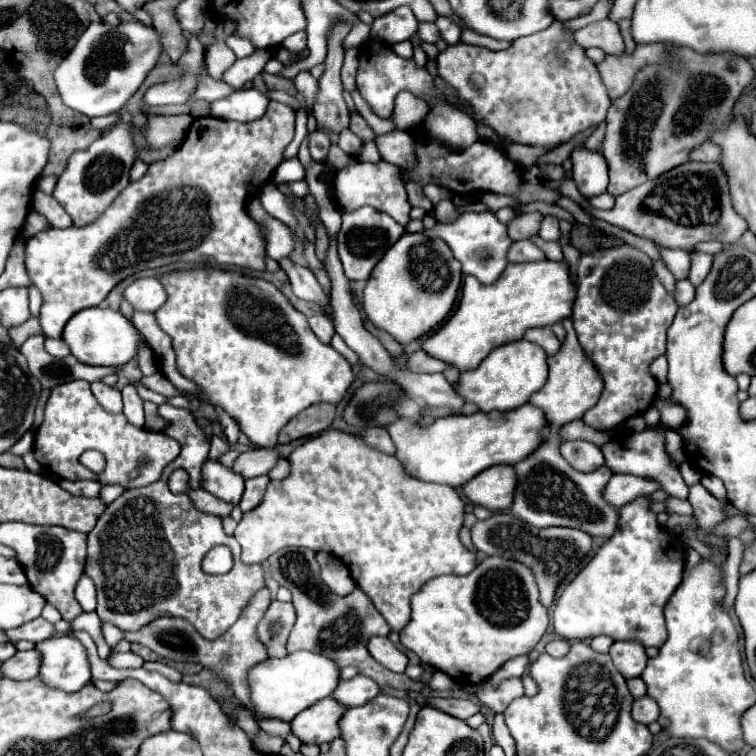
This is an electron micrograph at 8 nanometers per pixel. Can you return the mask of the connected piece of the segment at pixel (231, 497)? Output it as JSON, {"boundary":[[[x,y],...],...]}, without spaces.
{"boundary":[[[208,459],[202,467],[201,487],[218,499],[238,505],[244,493],[244,477],[234,473],[231,468]]]}

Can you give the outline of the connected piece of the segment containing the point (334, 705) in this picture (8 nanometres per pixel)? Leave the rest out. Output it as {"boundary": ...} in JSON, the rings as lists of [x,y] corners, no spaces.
{"boundary":[[[332,697],[318,701],[318,705],[312,705],[310,709],[294,717],[294,721],[290,723],[292,731],[300,737],[302,743],[330,743],[340,735],[340,719],[344,717],[346,709],[348,707]]]}

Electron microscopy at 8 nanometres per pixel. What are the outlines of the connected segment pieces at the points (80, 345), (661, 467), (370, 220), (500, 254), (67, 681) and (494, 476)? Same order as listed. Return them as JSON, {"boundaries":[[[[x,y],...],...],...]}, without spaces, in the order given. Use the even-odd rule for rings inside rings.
{"boundaries":[[[[90,307],[76,313],[64,327],[62,339],[70,345],[72,355],[86,365],[110,365],[122,367],[138,357],[140,345],[146,341],[144,335],[134,327],[134,323],[120,311]]],[[[656,425],[654,429],[646,429],[642,433],[630,435],[626,439],[614,439],[602,447],[602,453],[606,457],[606,467],[612,469],[614,473],[626,473],[626,475],[636,475],[636,477],[646,477],[652,479],[660,485],[660,489],[670,495],[670,497],[688,497],[688,485],[684,483],[680,471],[676,465],[670,463],[670,457],[664,451],[664,427]]],[[[360,207],[352,213],[342,213],[342,227],[338,231],[338,255],[344,265],[344,273],[350,281],[368,279],[374,265],[384,257],[384,253],[402,237],[404,227],[398,225],[390,215],[376,211],[374,207]]],[[[492,211],[464,213],[456,221],[436,223],[432,229],[424,229],[424,235],[442,239],[452,249],[452,255],[462,263],[462,273],[474,275],[484,285],[492,285],[494,281],[498,281],[498,277],[508,265],[506,253],[512,241],[510,237],[506,237],[506,225],[500,223]]],[[[70,635],[36,643],[42,653],[40,677],[62,691],[78,691],[90,683],[90,663],[84,645]]],[[[494,465],[470,479],[462,491],[474,503],[492,511],[506,511],[514,501],[518,477],[514,465]]]]}

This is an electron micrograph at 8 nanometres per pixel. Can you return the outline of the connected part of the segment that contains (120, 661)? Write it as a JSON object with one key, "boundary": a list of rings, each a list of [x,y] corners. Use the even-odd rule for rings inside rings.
{"boundary":[[[116,653],[110,659],[110,663],[114,667],[120,667],[120,669],[124,669],[124,667],[140,667],[140,657],[134,655],[134,653]]]}

